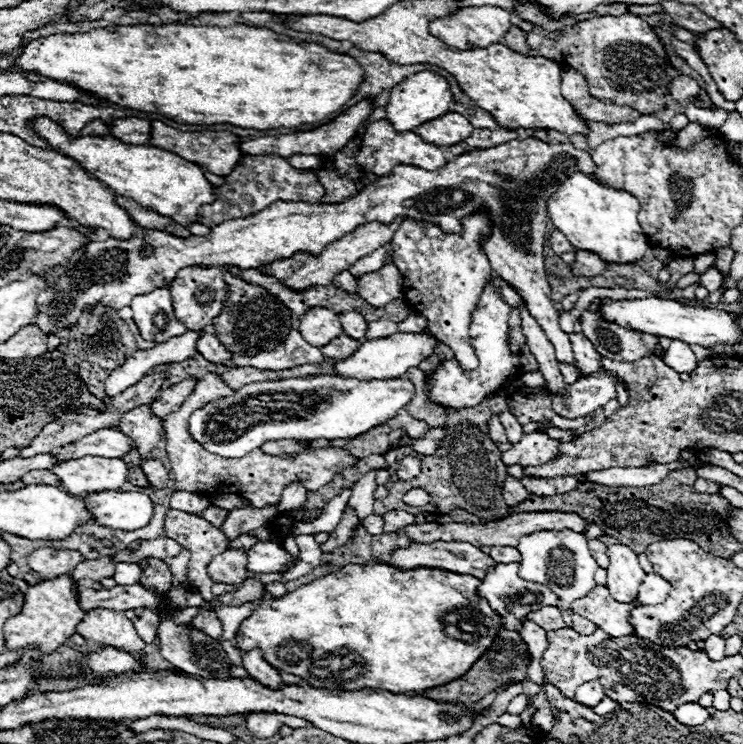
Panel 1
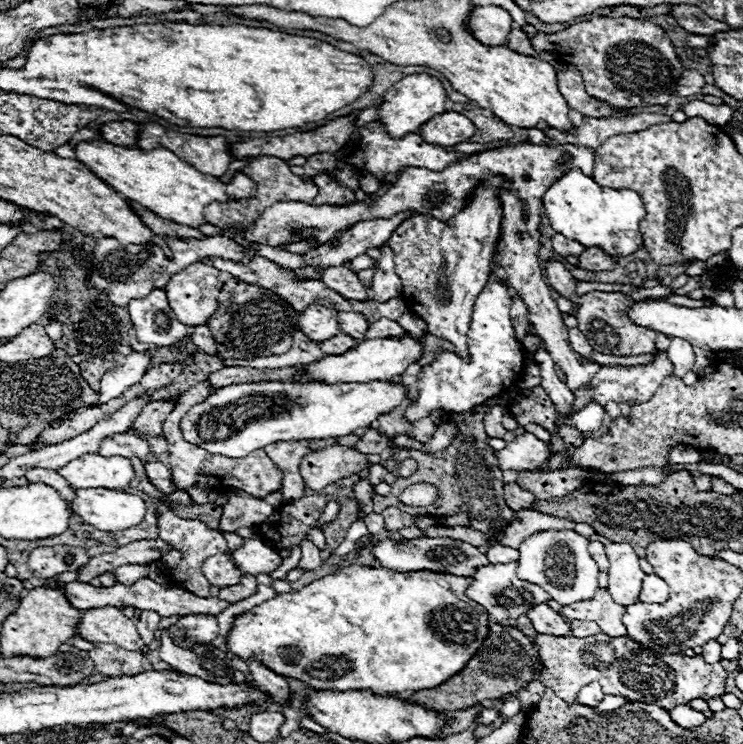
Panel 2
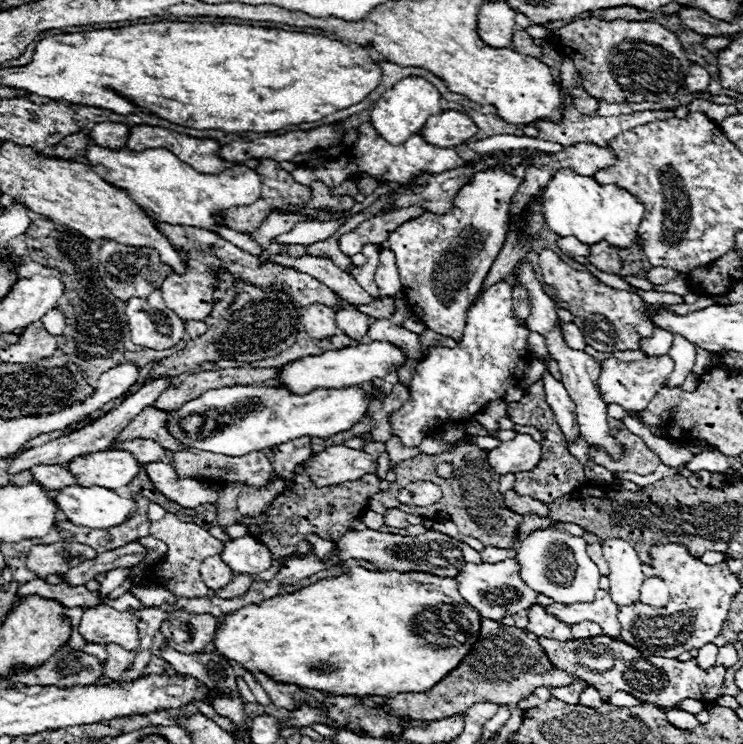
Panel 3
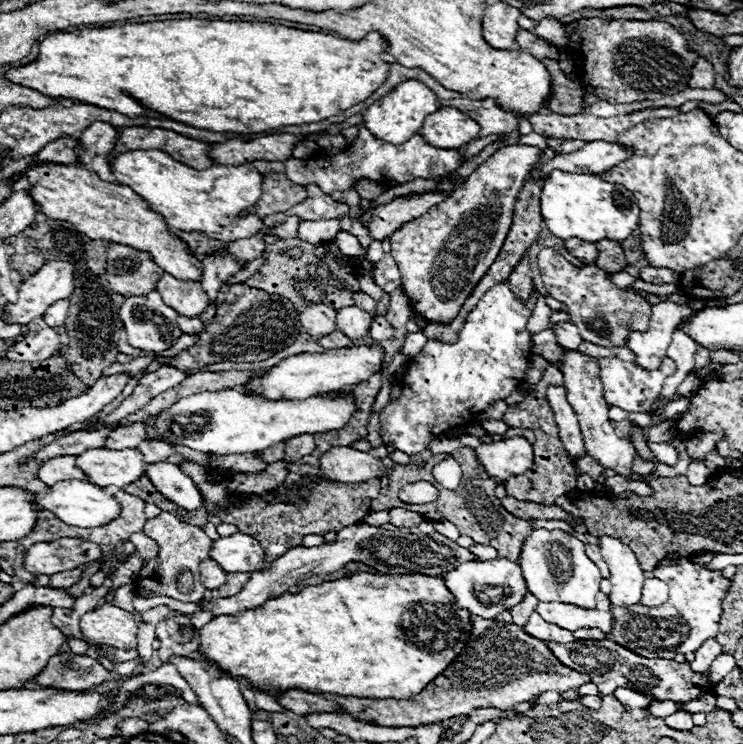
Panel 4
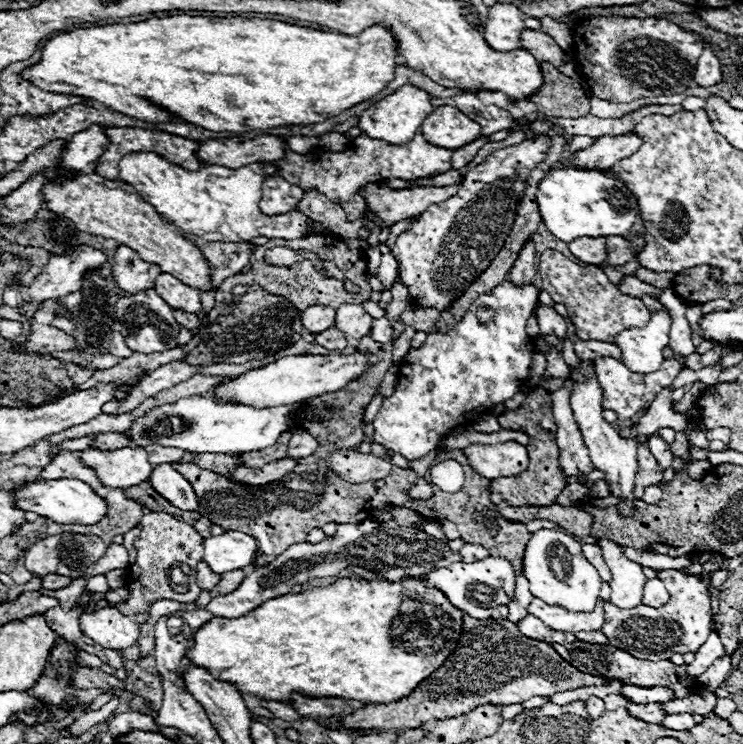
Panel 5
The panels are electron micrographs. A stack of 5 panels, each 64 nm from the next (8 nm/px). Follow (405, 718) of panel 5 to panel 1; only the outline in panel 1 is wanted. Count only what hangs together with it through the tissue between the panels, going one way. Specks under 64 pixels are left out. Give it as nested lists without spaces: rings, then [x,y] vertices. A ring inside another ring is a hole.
[[[498,628],[498,634],[496,634],[492,646],[486,650],[486,654],[482,654],[482,658],[478,658],[474,662],[474,666],[462,678],[456,678],[448,684],[424,690],[422,694],[430,700],[444,700],[444,702],[452,702],[452,704],[456,704],[456,702],[474,704],[506,682],[516,684],[516,682],[526,680],[528,678],[528,666],[530,666],[530,652],[528,652],[528,646],[522,640],[522,636],[516,630]]]

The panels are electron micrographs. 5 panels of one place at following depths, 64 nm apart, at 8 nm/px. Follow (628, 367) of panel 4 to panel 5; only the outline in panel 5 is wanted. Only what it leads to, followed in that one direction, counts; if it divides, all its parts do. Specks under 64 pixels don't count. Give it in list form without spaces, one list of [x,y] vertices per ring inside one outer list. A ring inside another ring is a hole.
[[[602,357],[594,361],[594,372],[596,372],[596,380],[602,386],[602,408],[614,410],[618,414],[618,420],[628,420],[644,410],[644,402],[652,402],[666,386],[670,386],[672,380],[682,372],[682,366],[676,360],[664,360],[658,372],[634,374],[617,359]]]

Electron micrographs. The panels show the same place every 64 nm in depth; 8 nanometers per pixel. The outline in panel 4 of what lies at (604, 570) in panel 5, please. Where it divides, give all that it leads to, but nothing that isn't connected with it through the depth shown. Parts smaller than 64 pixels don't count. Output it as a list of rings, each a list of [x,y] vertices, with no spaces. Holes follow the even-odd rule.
[[[586,544],[586,556],[600,568],[600,572],[602,572],[602,576],[604,578],[608,578],[610,576],[610,572],[608,572],[608,566],[606,566],[606,562],[602,560],[602,556],[600,556],[600,548],[596,546],[596,544]]]

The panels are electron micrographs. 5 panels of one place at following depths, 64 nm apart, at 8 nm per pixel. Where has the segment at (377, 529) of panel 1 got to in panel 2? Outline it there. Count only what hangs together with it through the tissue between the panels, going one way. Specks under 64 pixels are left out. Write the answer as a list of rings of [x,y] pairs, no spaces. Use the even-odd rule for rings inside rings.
[[[370,512],[368,516],[364,516],[364,522],[366,522],[366,528],[370,534],[378,534],[384,530],[384,518],[376,512]]]

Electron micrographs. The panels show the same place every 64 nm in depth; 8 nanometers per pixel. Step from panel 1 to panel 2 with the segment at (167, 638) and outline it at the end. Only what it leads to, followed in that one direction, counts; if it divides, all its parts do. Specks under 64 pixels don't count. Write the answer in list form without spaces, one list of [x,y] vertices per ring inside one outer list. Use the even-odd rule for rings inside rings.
[[[168,630],[162,632],[162,646],[160,658],[172,666],[176,672],[184,672],[190,676],[198,676],[206,682],[216,684],[230,684],[234,682],[234,668],[232,668],[232,654],[222,652],[210,644],[196,646],[194,650],[184,650],[174,646],[168,636]]]

